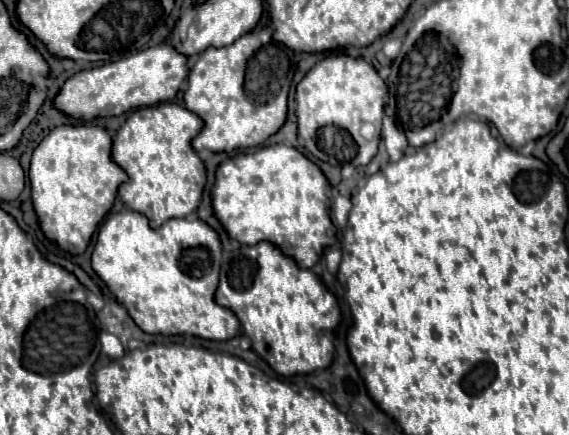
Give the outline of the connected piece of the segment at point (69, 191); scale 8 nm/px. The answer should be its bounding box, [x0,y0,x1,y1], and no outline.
[29,124,127,256]

